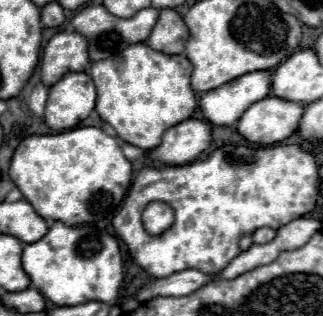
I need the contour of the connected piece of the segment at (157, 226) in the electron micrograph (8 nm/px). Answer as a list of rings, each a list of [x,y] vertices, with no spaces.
[[[152,202],[144,210],[144,216],[142,218],[144,218],[144,226],[146,226],[146,230],[150,234],[162,234],[174,222],[174,212],[164,202]]]

